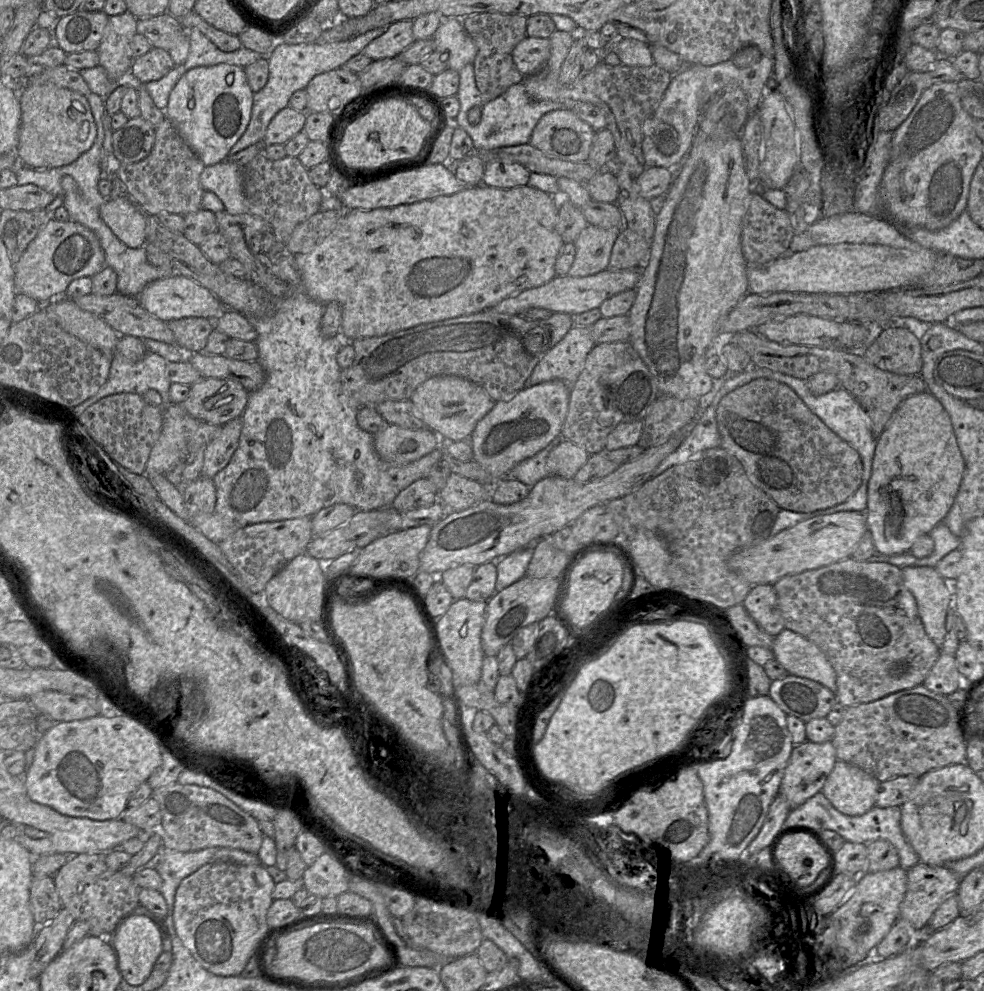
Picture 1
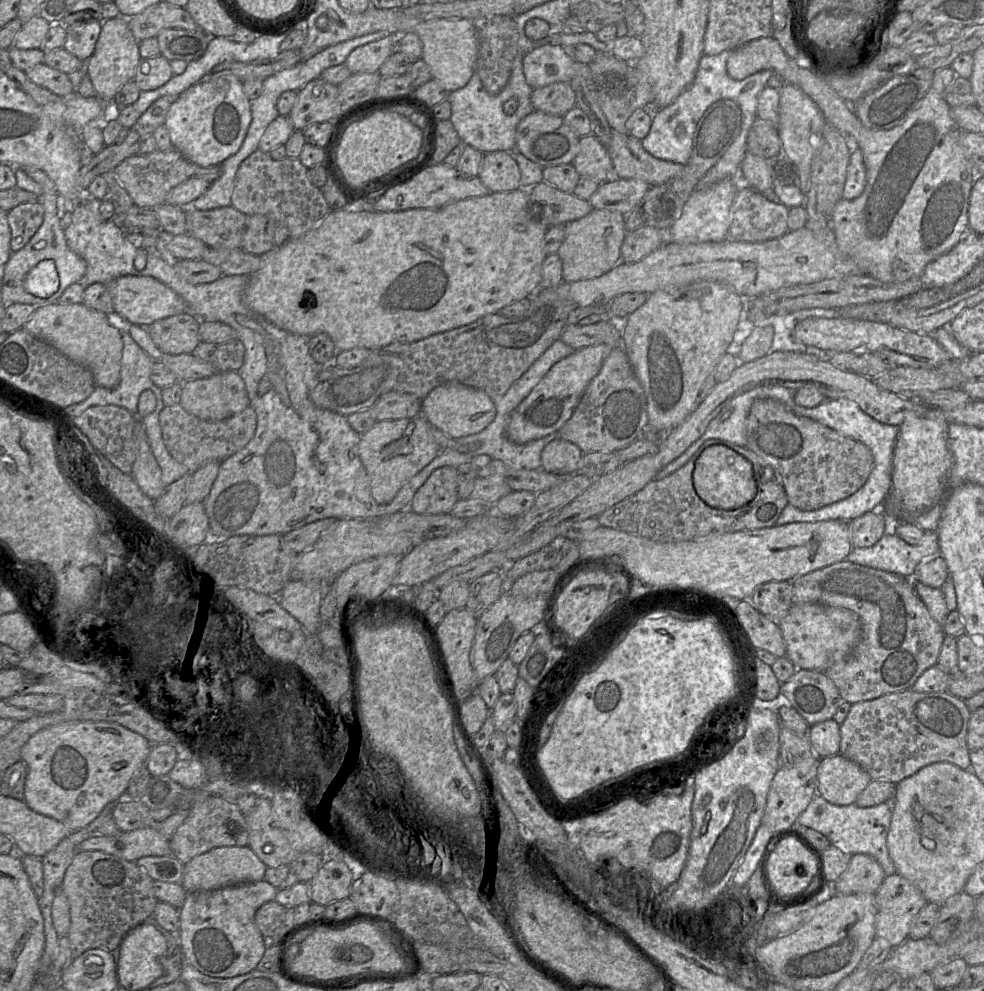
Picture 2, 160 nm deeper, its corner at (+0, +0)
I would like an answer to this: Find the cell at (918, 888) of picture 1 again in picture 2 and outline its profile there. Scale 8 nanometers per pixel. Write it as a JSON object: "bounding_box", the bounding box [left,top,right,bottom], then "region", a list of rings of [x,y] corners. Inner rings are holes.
{"bounding_box":[875,873,928,948],"region":[[[898,873],[885,877],[875,902],[876,937],[886,939],[893,948],[909,938],[913,920],[928,904],[921,891]]]}

